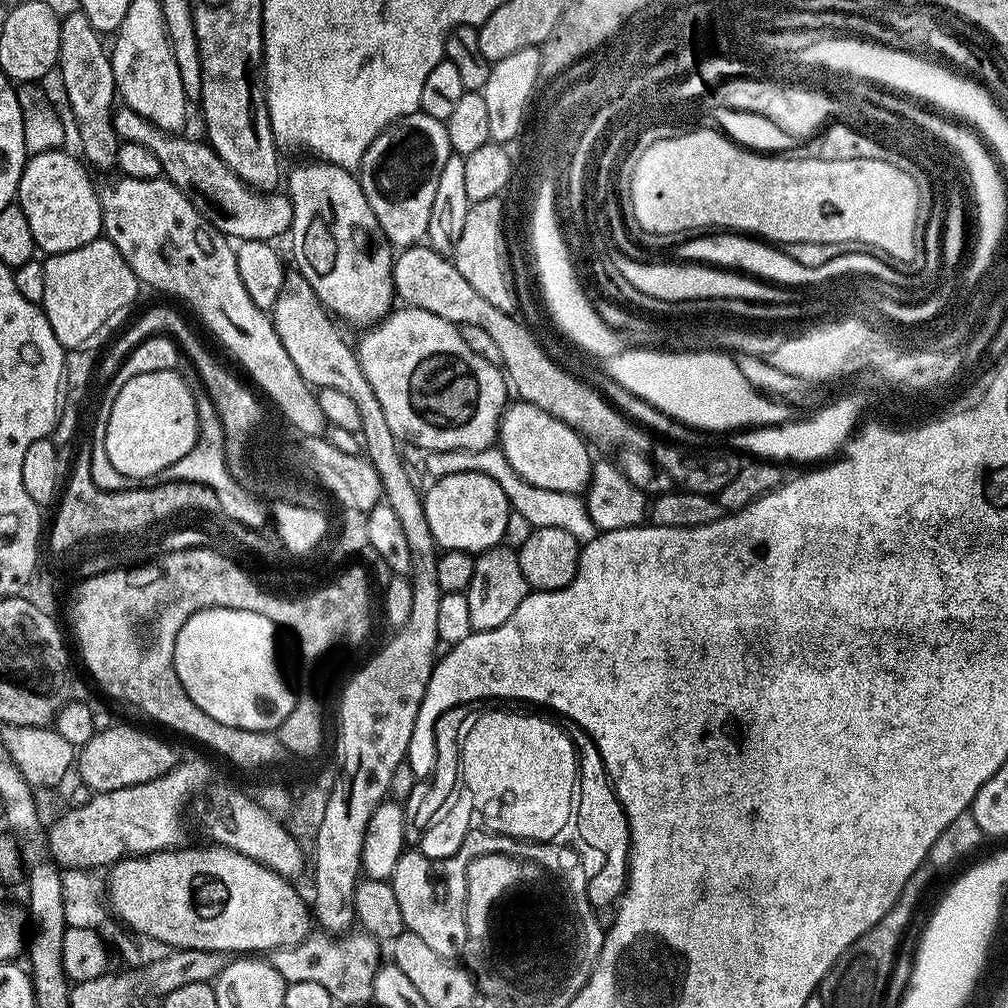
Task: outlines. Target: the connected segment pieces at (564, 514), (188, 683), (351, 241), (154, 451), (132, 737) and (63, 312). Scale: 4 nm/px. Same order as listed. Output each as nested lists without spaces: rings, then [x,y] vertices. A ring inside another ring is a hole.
[[[493,446],[482,451],[436,451],[425,455],[426,470],[433,479],[440,479],[444,476],[456,473],[482,473],[487,477],[493,478],[498,482],[498,486],[505,491],[507,500],[511,509],[525,515],[529,519],[533,528],[554,528],[566,530],[568,534],[573,534],[576,541],[582,546],[593,541],[599,535],[599,528],[594,526],[593,519],[589,516],[589,510],[585,499],[573,492],[546,490],[544,487],[534,486],[532,483],[526,483],[520,475],[510,466],[509,460],[498,446]]]
[[[204,608],[189,616],[176,639],[172,663],[188,697],[226,726],[276,732],[292,709],[284,697],[285,677],[276,669],[276,632],[271,618],[250,610]]]
[[[312,162],[316,164],[296,164],[286,172],[286,193],[293,204],[292,256],[296,259],[295,271],[301,272],[314,286],[314,294],[324,303],[333,317],[352,324],[376,326],[393,311],[394,289],[392,287],[393,245],[389,244],[359,179],[349,169],[336,164]]]
[[[157,370],[152,374],[138,374],[134,378],[130,378],[130,382],[126,382],[126,386],[122,386],[122,390],[118,390],[116,396],[111,397],[112,409],[108,412],[108,425],[104,428],[104,448],[102,455],[110,458],[110,466],[114,466],[114,470],[118,470],[118,474],[122,474],[129,481],[144,482],[147,478],[155,478],[162,470],[166,470],[170,466],[174,466],[174,462],[178,462],[182,458],[186,458],[186,454],[190,454],[190,450],[194,450],[194,442],[200,437],[200,427],[198,426],[198,414],[196,413],[196,392],[188,389],[188,384],[179,376],[176,370]]]
[[[118,722],[108,730],[97,732],[90,742],[81,745],[77,755],[76,774],[90,788],[89,791],[109,792],[165,776],[170,769],[176,767],[179,760],[175,750],[164,741]]]
[[[106,238],[86,242],[78,250],[58,252],[43,261],[46,274],[46,294],[42,305],[54,338],[66,350],[85,347],[91,336],[104,328],[111,316],[116,316],[127,304],[136,300],[136,291],[142,288],[134,270],[118,254],[118,246]]]

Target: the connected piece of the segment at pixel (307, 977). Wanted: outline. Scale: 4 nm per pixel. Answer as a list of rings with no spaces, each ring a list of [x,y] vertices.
[[[316,930],[294,946],[277,948],[271,953],[270,962],[274,970],[282,974],[285,985],[296,982],[318,982],[330,992],[337,1005],[369,1003],[372,1000],[374,978],[382,963],[381,945],[372,935],[352,935],[336,935]]]

